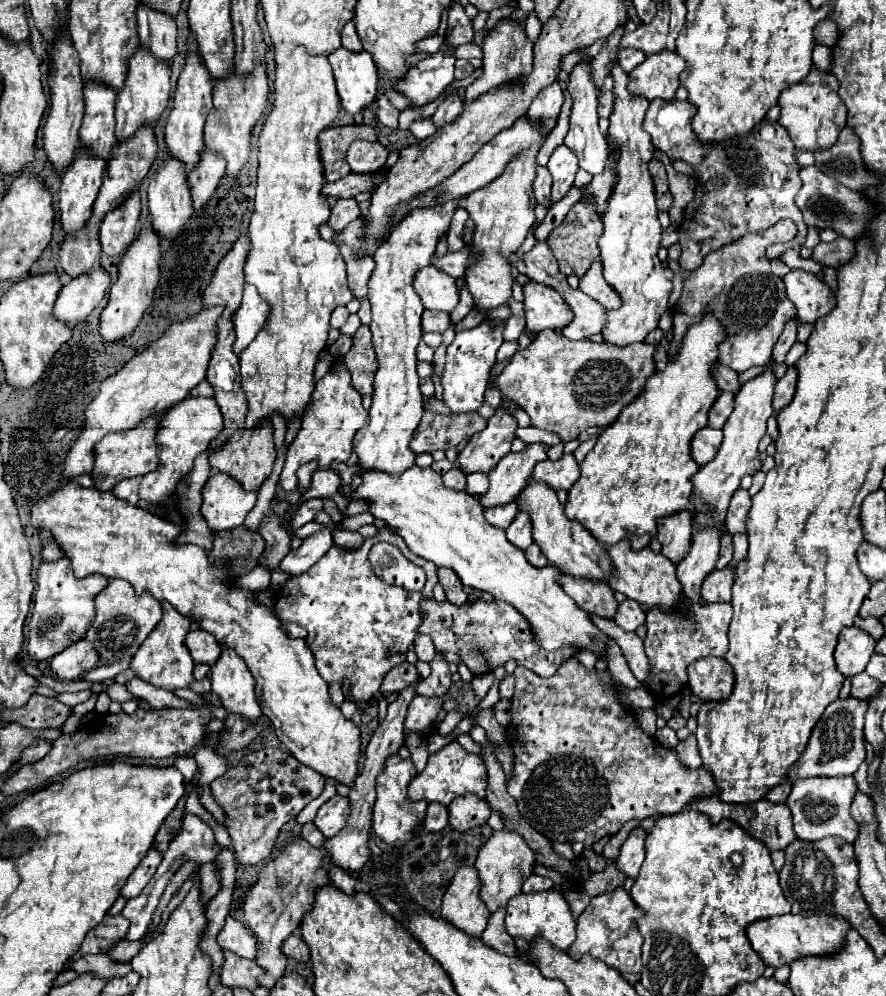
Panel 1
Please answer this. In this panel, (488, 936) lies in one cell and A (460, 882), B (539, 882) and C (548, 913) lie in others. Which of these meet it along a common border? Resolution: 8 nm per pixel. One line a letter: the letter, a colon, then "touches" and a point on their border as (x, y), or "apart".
A: touches (485, 925)
B: apart
C: touches (505, 927)

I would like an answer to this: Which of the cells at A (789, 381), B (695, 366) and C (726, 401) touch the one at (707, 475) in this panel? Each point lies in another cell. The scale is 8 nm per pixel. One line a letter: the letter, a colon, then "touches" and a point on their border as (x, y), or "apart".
A: touches (772, 397)
B: touches (692, 488)
C: touches (730, 412)

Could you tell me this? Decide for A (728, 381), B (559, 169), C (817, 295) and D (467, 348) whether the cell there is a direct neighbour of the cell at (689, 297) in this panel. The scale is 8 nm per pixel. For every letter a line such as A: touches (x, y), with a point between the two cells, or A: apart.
A: touches (727, 366)
B: apart
C: touches (788, 297)
D: apart

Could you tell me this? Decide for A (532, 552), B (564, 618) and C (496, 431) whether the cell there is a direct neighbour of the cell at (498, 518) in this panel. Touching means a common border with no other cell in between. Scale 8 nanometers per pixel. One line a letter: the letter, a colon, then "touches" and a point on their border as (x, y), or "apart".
A: apart
B: touches (488, 522)
C: apart

